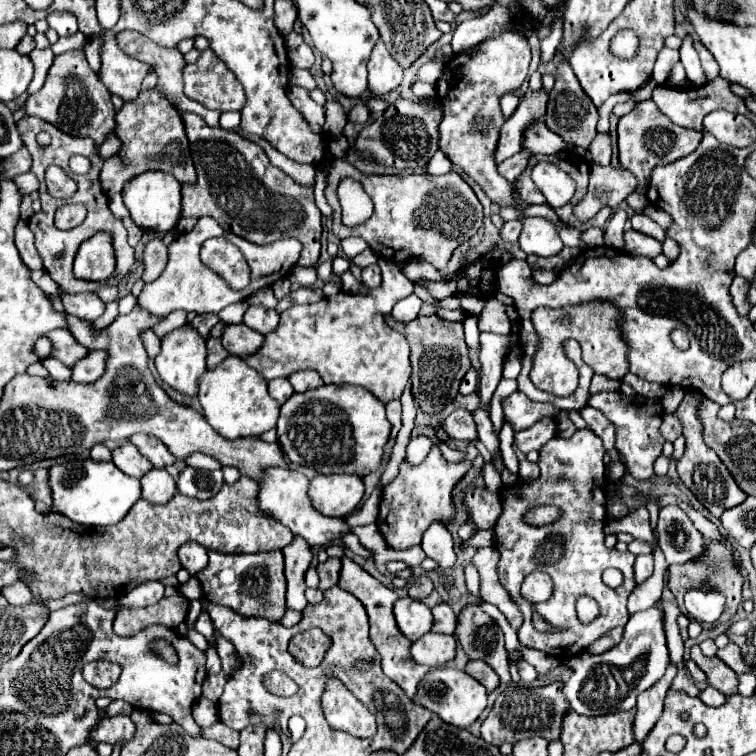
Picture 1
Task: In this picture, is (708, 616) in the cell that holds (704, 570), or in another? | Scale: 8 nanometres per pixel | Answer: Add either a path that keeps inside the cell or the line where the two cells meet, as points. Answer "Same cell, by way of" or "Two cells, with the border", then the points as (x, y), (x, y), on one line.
Two cells, with the border (686, 613), (684, 606), (684, 596), (691, 589), (718, 591), (724, 593), (724, 596), (726, 597), (726, 607), (724, 613), (720, 616), (720, 618)

